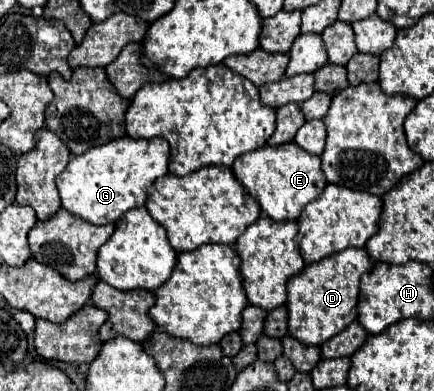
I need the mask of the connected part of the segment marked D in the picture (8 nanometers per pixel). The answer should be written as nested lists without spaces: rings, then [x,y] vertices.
[[[349,247],[343,254],[323,258],[323,262],[307,264],[307,268],[293,276],[287,284],[287,310],[289,310],[289,336],[299,338],[307,346],[319,346],[345,330],[357,320],[359,302],[359,280],[371,272],[373,260],[365,248]]]

